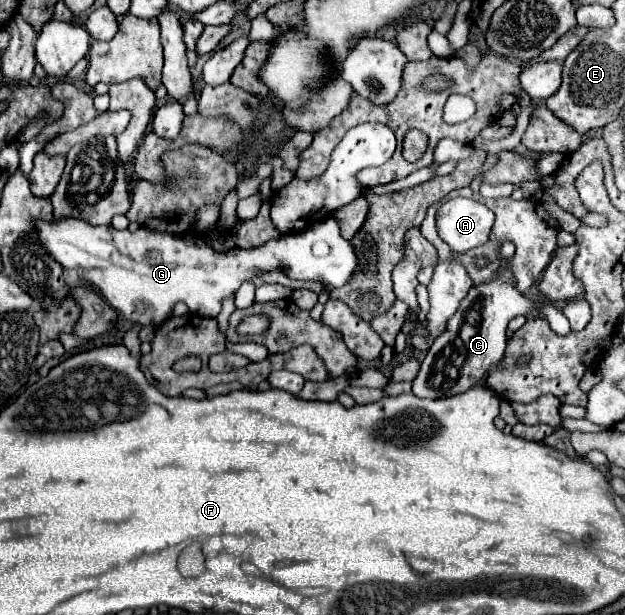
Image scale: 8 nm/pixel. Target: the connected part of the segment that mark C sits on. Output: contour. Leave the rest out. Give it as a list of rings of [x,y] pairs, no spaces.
[[[502,241],[498,245],[498,255],[502,259],[502,265],[494,273],[490,281],[484,281],[468,291],[468,295],[462,299],[458,311],[446,321],[446,329],[442,335],[438,335],[428,351],[428,355],[422,361],[420,373],[412,381],[412,393],[416,397],[428,397],[428,399],[442,399],[442,397],[452,397],[468,391],[482,375],[486,369],[500,361],[506,351],[506,329],[510,319],[518,315],[528,315],[536,307],[548,317],[550,327],[558,335],[570,335],[570,323],[562,311],[558,311],[552,303],[544,303],[542,299],[526,299],[514,281],[514,273],[510,271],[510,261],[514,257],[514,243],[512,241]]]

